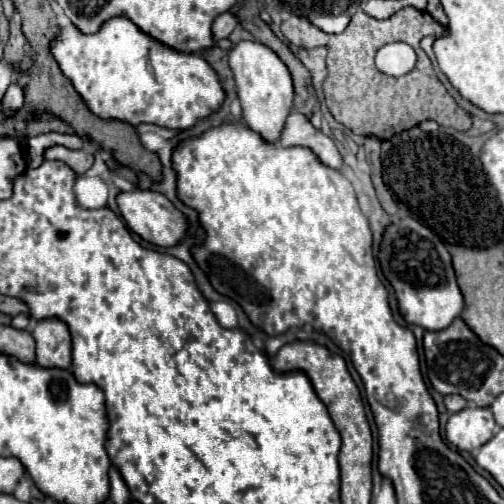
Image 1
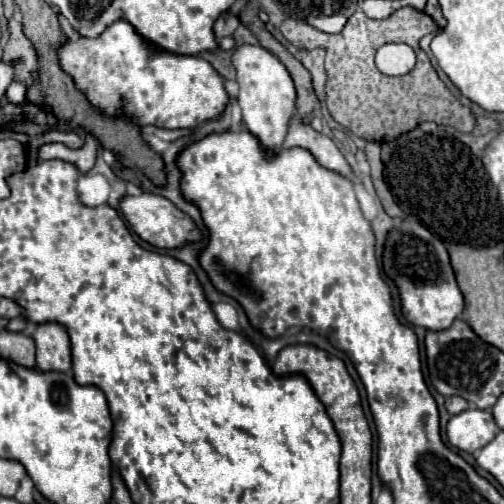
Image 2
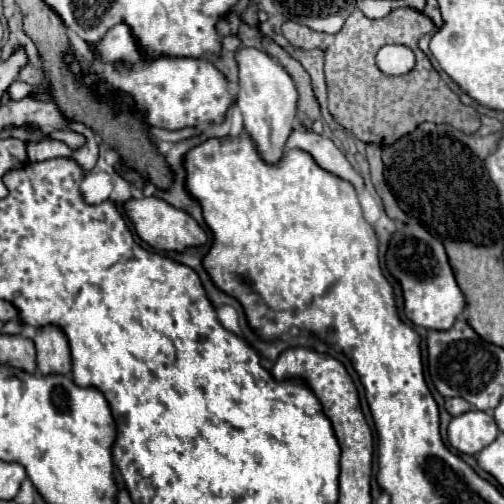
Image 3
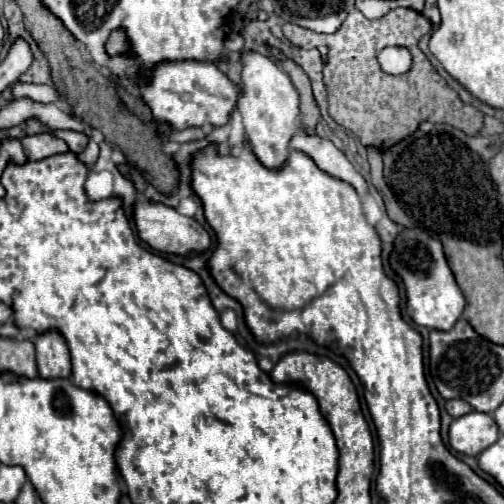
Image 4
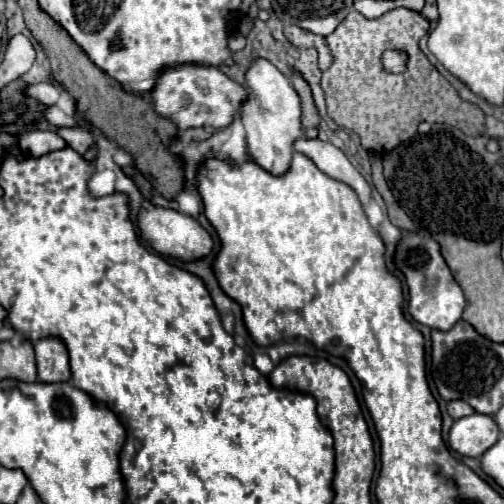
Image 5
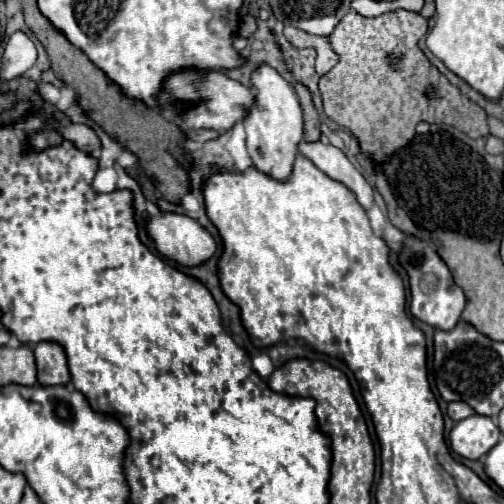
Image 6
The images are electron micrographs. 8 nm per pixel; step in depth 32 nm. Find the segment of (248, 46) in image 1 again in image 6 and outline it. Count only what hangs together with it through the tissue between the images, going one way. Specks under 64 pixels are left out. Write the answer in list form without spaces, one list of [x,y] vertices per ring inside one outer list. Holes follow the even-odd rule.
[[[266,64],[252,74],[252,82],[258,94],[256,104],[244,118],[248,154],[258,172],[284,182],[292,174],[292,166],[298,156],[298,146],[304,140],[304,118],[298,104],[298,96],[294,88],[274,68]]]

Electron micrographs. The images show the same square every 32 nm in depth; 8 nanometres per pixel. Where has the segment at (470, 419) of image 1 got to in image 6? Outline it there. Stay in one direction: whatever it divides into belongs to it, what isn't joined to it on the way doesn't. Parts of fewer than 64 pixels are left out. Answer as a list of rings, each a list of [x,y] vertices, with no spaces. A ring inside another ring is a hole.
[[[474,414],[456,422],[450,432],[450,446],[462,458],[480,460],[488,454],[488,448],[492,448],[492,444],[500,440],[500,436],[502,432],[492,418]]]

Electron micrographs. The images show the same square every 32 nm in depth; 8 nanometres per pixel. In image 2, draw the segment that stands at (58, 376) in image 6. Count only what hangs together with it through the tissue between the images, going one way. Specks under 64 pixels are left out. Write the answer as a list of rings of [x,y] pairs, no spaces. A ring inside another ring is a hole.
[[[46,322],[34,330],[36,342],[36,368],[42,372],[68,372],[70,364],[70,340],[60,324]]]

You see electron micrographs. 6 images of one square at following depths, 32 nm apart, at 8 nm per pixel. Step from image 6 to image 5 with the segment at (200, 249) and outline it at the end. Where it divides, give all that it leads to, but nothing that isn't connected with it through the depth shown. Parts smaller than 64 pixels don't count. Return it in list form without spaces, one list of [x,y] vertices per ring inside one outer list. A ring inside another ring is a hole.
[[[154,208],[154,210],[142,210],[138,216],[142,236],[152,244],[152,248],[164,256],[178,258],[182,262],[194,262],[200,258],[206,258],[214,250],[212,236],[190,216],[184,216],[174,210],[166,208]]]

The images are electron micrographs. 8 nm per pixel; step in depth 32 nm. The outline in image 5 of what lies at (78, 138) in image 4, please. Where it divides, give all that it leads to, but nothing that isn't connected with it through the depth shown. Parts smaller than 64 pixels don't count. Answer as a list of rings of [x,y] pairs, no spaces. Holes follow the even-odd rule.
[[[74,126],[74,128],[58,128],[56,130],[76,152],[84,154],[90,150],[90,146],[94,144],[94,136],[88,128],[84,126]]]

